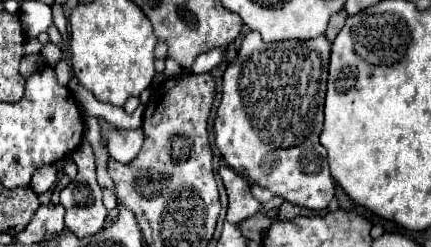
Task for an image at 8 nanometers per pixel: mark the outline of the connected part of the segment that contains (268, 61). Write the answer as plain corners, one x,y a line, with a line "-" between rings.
247,33
237,59
229,63
223,73
223,101
215,119
217,147
233,171
261,187
267,187
273,195
313,211
325,209
335,197
335,181
329,171
327,151
319,143
319,133
323,129
329,55
331,43
325,35
307,41
265,43
261,41
259,33

